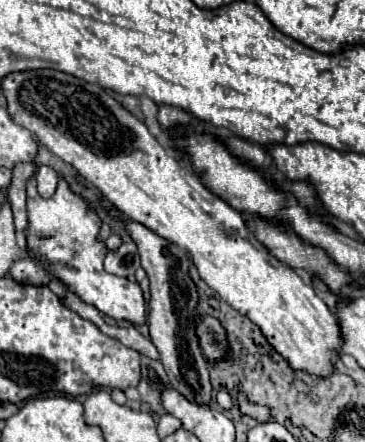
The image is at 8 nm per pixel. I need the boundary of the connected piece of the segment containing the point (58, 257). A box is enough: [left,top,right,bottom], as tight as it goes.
[27,177,145,325]

